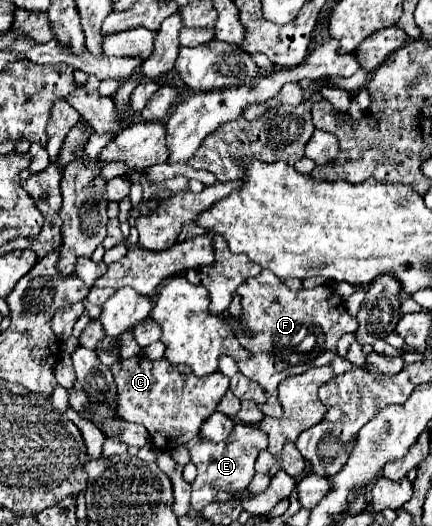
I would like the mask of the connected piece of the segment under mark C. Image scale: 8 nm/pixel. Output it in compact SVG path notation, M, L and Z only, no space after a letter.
M143 354L131 356L127 360L117 360L111 366L111 372L113 372L115 386L117 386L117 414L127 422L143 424L151 436L151 444L157 450L173 450L181 444L187 444L193 436L197 436L201 430L201 424L217 410L219 400L229 390L229 378L221 372L215 372L205 378L197 378L191 374L189 366L185 364L173 366L165 358L147 360Z

